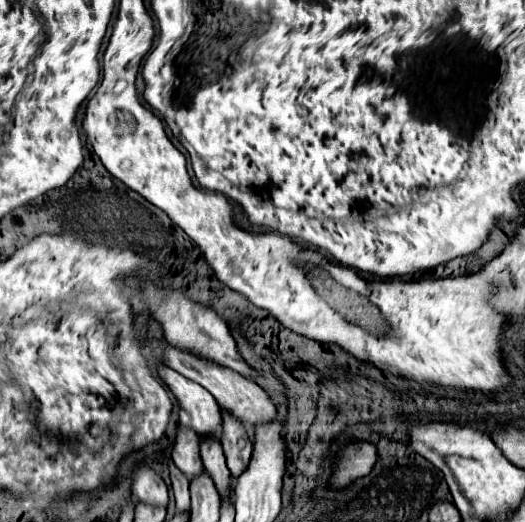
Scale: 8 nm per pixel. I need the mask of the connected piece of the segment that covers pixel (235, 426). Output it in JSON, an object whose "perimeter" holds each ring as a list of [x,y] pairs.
{"perimeter":[[[223,413],[223,435],[221,445],[227,457],[227,467],[233,477],[243,473],[243,467],[249,465],[253,443],[247,435],[247,429],[243,429],[243,423],[239,419],[231,419],[231,415]]]}

